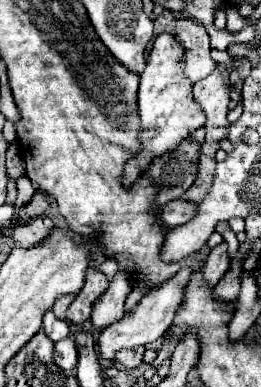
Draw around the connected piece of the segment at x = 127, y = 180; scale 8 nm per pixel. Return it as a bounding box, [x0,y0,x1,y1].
[121,34,205,188]

